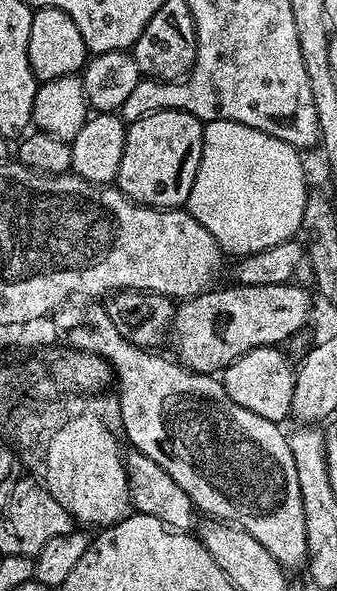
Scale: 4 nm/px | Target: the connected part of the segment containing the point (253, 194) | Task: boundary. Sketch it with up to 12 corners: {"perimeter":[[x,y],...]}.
{"perimeter":[[202,128],[188,210],[234,257],[302,231],[299,148]]}

